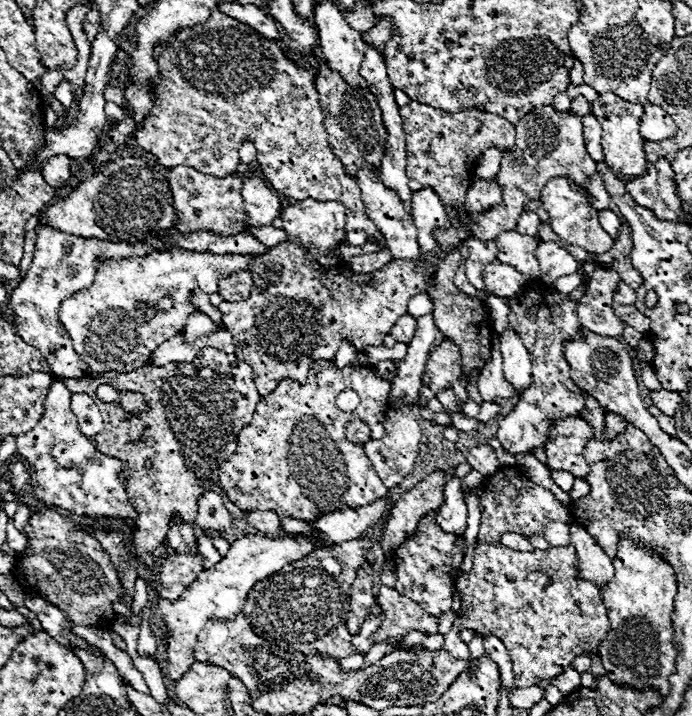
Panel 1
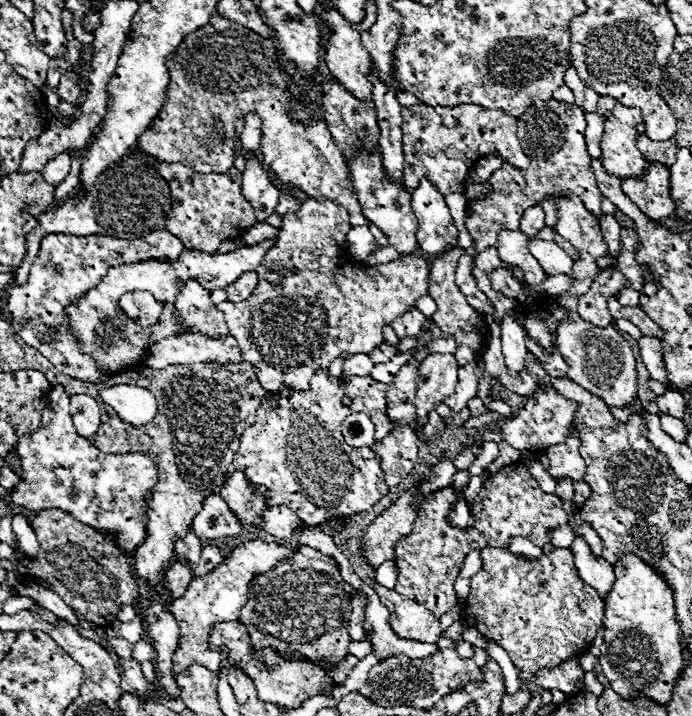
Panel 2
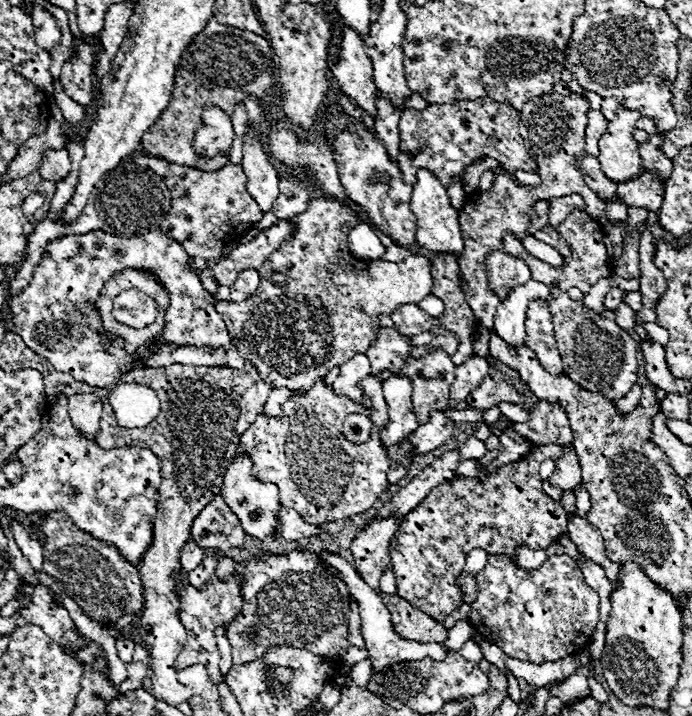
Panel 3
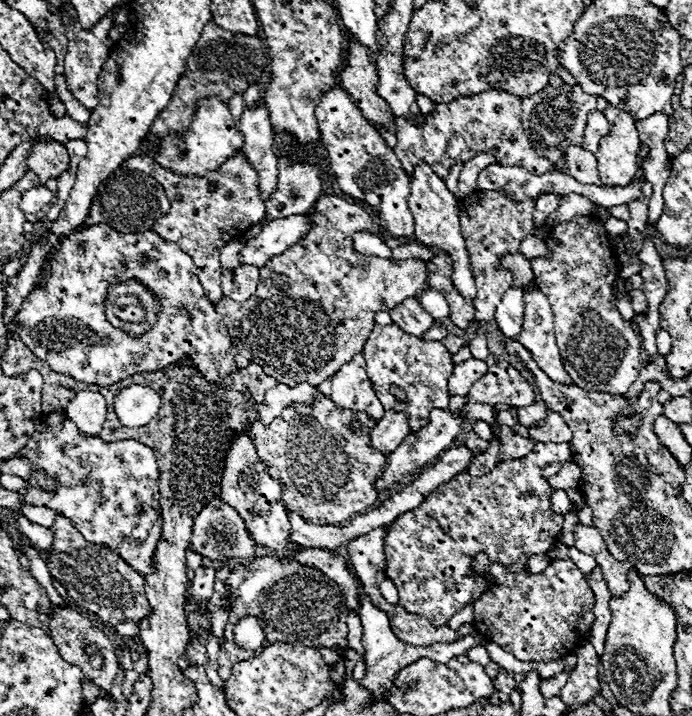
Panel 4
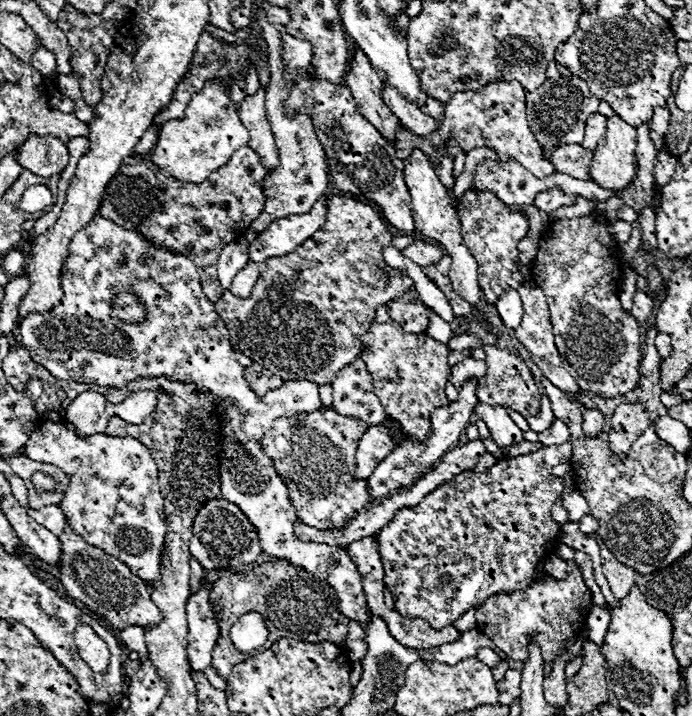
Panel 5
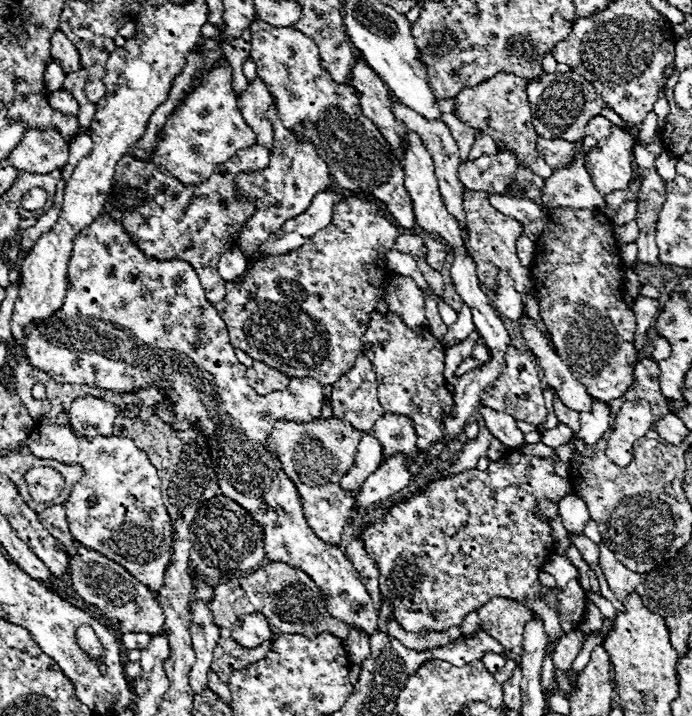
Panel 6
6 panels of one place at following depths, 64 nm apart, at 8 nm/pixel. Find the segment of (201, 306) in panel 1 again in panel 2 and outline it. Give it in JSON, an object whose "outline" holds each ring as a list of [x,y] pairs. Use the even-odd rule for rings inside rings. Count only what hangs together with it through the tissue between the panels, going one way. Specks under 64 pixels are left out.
{"outline":[[[196,280],[184,284],[176,298],[176,316],[182,316],[180,332],[204,332],[208,336],[228,334],[222,312],[210,302],[210,292],[204,290]]]}

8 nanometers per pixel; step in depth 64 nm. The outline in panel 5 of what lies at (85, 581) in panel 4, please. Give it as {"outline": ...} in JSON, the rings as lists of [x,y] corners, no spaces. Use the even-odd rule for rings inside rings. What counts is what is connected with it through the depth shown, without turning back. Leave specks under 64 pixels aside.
{"outline":[[[66,524],[64,532],[58,536],[60,540],[60,564],[56,568],[48,566],[48,574],[56,576],[62,586],[68,590],[68,596],[88,606],[92,612],[104,616],[114,628],[122,630],[126,626],[146,626],[158,624],[160,612],[156,604],[150,600],[150,588],[138,576],[132,576],[130,568],[116,560],[116,556],[108,556],[102,548],[96,548],[84,542],[72,528]]]}

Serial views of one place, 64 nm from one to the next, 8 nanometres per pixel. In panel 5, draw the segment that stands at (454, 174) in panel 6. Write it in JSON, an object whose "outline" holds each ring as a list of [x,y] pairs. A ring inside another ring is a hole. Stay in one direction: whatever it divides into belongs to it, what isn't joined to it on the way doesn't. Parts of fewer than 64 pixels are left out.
{"outline":[[[384,80],[384,90],[382,92],[384,92],[384,102],[388,104],[388,108],[412,132],[418,132],[420,136],[428,136],[438,128],[438,122],[434,118],[422,114],[420,108],[416,108],[410,100],[402,98],[400,92],[388,80]],[[444,156],[440,160],[440,170],[436,170],[436,174],[440,176],[442,184],[448,188],[448,192],[452,194],[452,188],[454,188],[454,180],[452,180],[452,158],[450,156]]]}

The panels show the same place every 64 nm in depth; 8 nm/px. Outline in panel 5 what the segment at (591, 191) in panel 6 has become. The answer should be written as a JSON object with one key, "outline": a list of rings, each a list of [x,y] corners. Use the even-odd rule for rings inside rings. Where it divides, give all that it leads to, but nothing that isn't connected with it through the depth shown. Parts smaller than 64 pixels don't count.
{"outline":[[[548,190],[548,192],[540,192],[534,200],[534,206],[546,214],[558,210],[560,206],[568,206],[568,204],[574,204],[574,194],[562,194],[558,190]]]}

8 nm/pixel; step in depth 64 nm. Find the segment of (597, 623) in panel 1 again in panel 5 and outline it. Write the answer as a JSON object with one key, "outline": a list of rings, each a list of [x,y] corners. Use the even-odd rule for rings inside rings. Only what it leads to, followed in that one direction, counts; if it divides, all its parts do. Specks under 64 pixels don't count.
{"outline":[[[566,560],[566,578],[556,580],[544,574],[544,580],[534,580],[526,590],[514,594],[496,594],[476,608],[476,628],[484,632],[494,644],[512,660],[524,662],[528,658],[528,644],[534,640],[542,652],[544,662],[552,662],[566,648],[570,638],[584,634],[586,618],[592,606],[592,592],[588,590],[580,568]]]}

